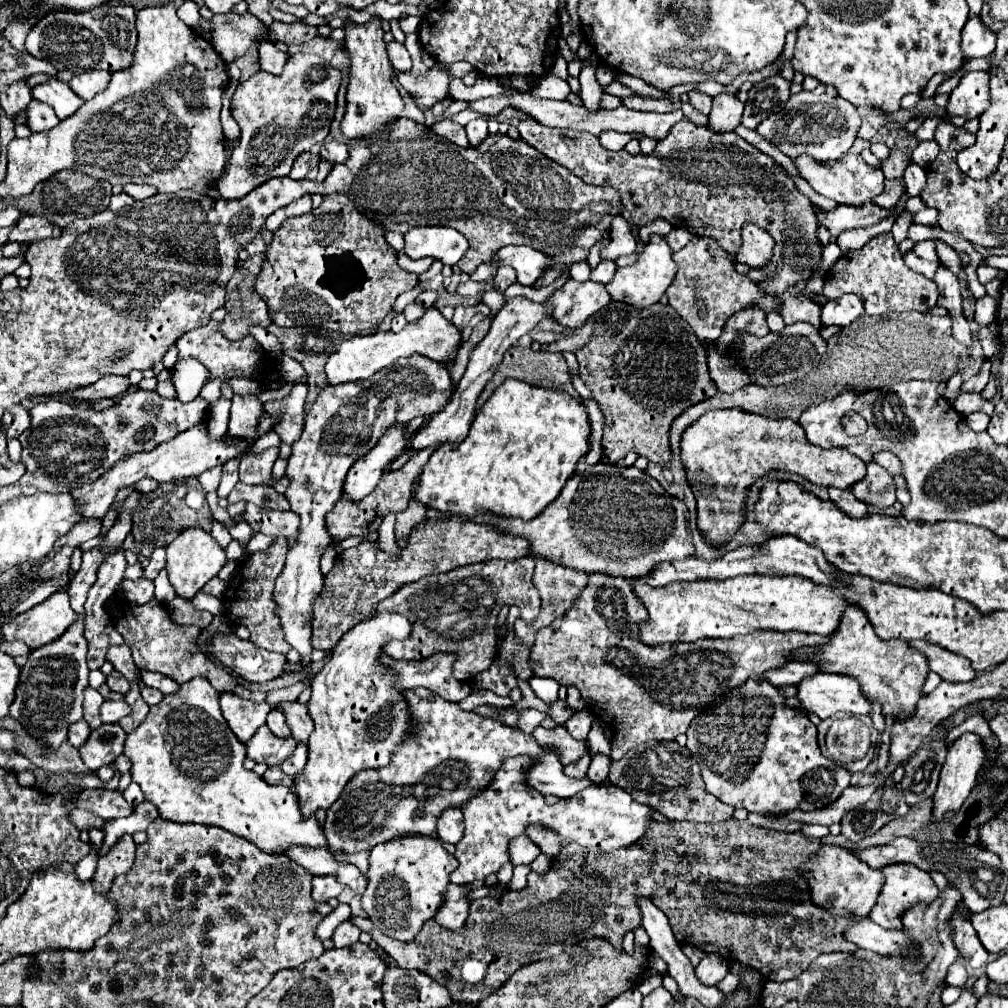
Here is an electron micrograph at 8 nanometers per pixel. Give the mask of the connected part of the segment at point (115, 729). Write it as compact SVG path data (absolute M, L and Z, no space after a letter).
M102 724L98 730L92 730L86 744L80 748L80 756L90 770L98 770L106 764L112 764L124 750L126 732L118 724Z

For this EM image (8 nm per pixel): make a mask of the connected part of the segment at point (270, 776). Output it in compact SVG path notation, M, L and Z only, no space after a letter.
M274 766L274 768L268 768L268 772L262 776L268 784L284 784L284 786L292 786L294 784L294 778L292 776L286 776L280 766Z

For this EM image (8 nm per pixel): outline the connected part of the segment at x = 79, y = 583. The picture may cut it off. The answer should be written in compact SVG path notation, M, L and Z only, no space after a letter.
M98 548L84 552L82 568L74 574L70 582L70 606L76 612L76 620L72 626L58 638L54 644L46 644L46 648L32 650L28 662L22 666L22 676L18 682L16 700L10 706L10 716L20 722L30 736L44 742L48 752L58 750L60 744L66 740L68 726L76 720L82 720L82 698L88 686L88 666L86 666L86 638L84 638L84 602L90 586L96 580L96 570L102 564L106 554Z

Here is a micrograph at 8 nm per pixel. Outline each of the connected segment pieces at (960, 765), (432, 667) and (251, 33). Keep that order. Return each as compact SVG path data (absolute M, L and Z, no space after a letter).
M968 732L968 734L962 734L960 738L956 738L952 742L952 746L948 748L948 756L946 756L946 762L942 766L942 772L940 772L940 782L938 782L938 790L934 794L934 818L936 820L942 820L942 816L948 816L950 812L958 812L958 808L962 806L962 800L966 800L966 796L970 794L970 790L974 788L976 780L978 780L978 774L984 766L984 760L986 760L986 752L984 752L984 744L982 744L982 738Z
M382 654L382 664L390 664L392 670L396 670L396 686L398 690L414 688L414 686L426 686L438 696L442 696L448 702L460 702L470 694L470 686L456 680L452 676L452 664L454 654L434 654L426 660L390 660L386 654Z
M216 14L212 18L212 44L214 50L226 60L234 62L236 58L244 56L256 40L268 40L270 28L264 26L260 20L254 20L250 14Z

